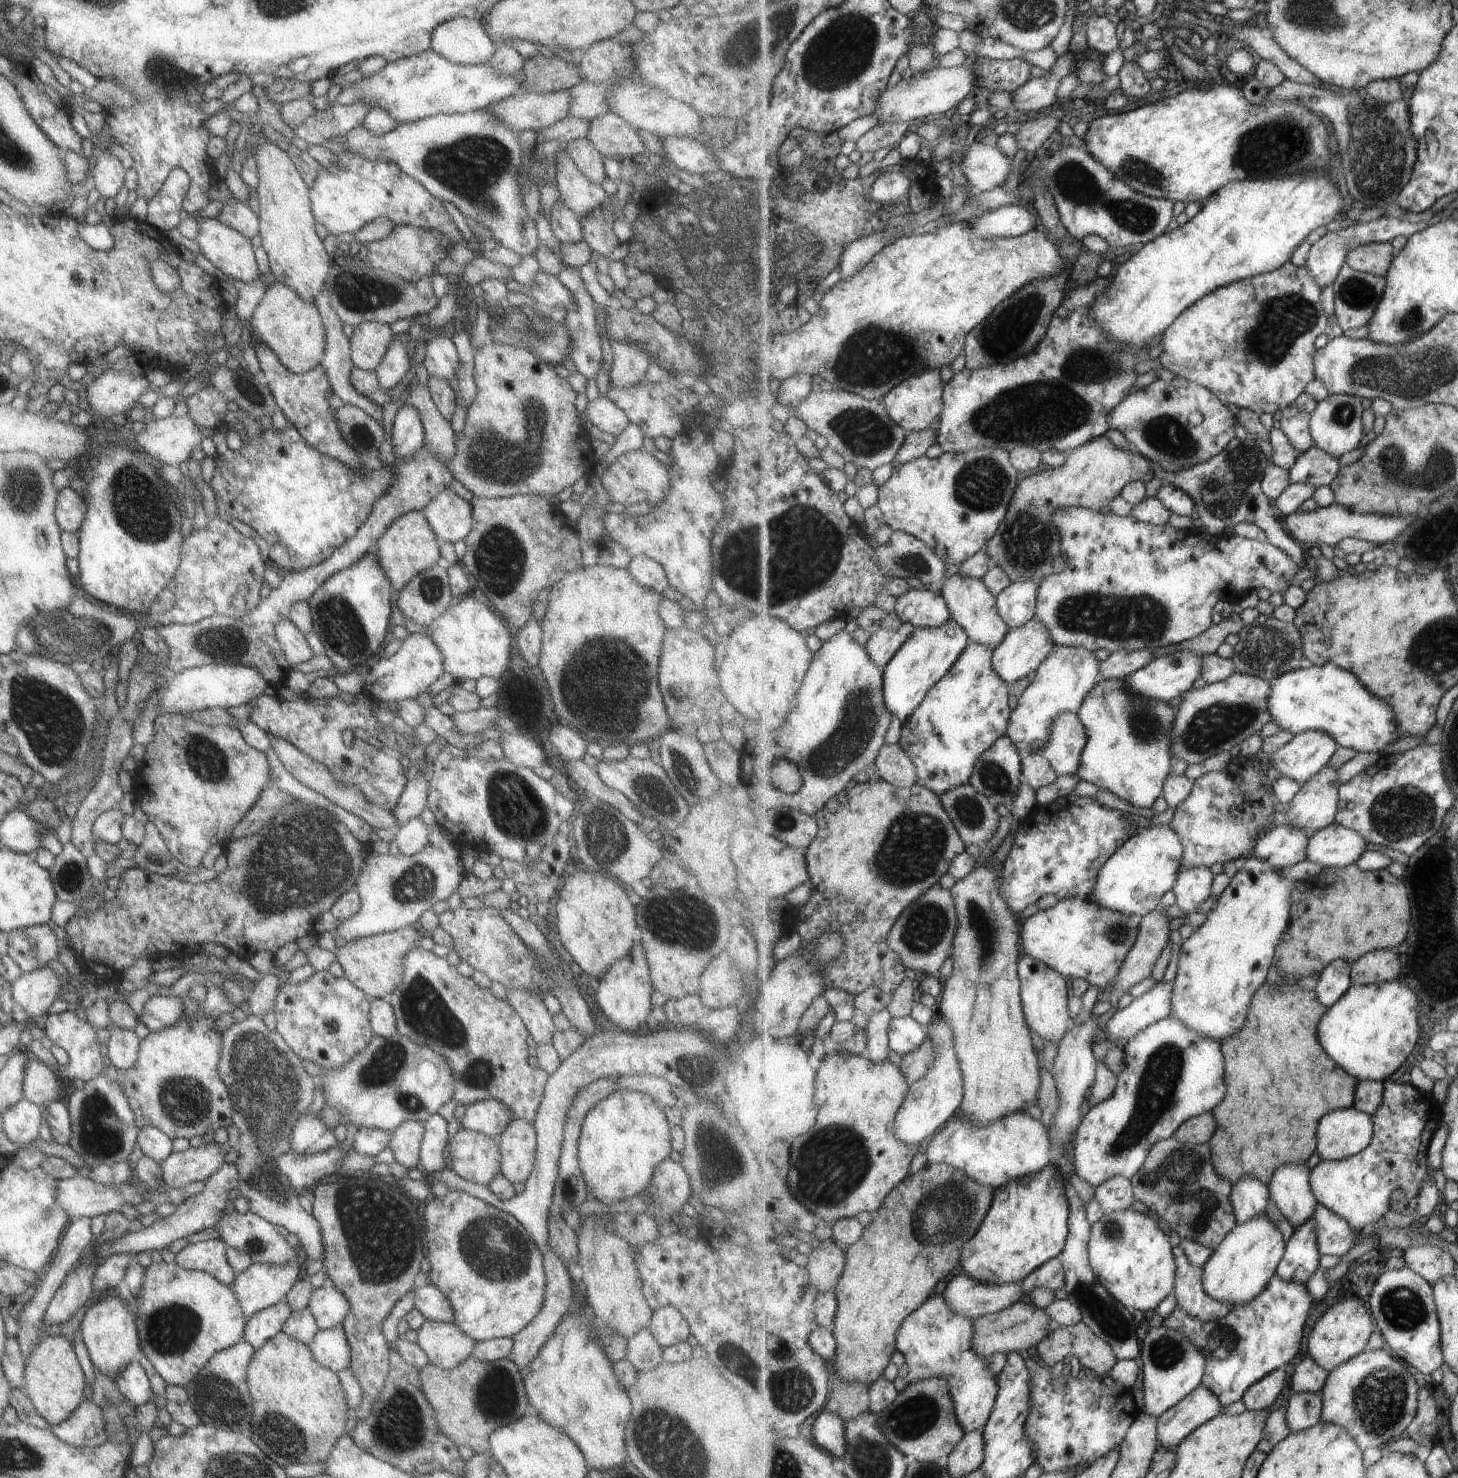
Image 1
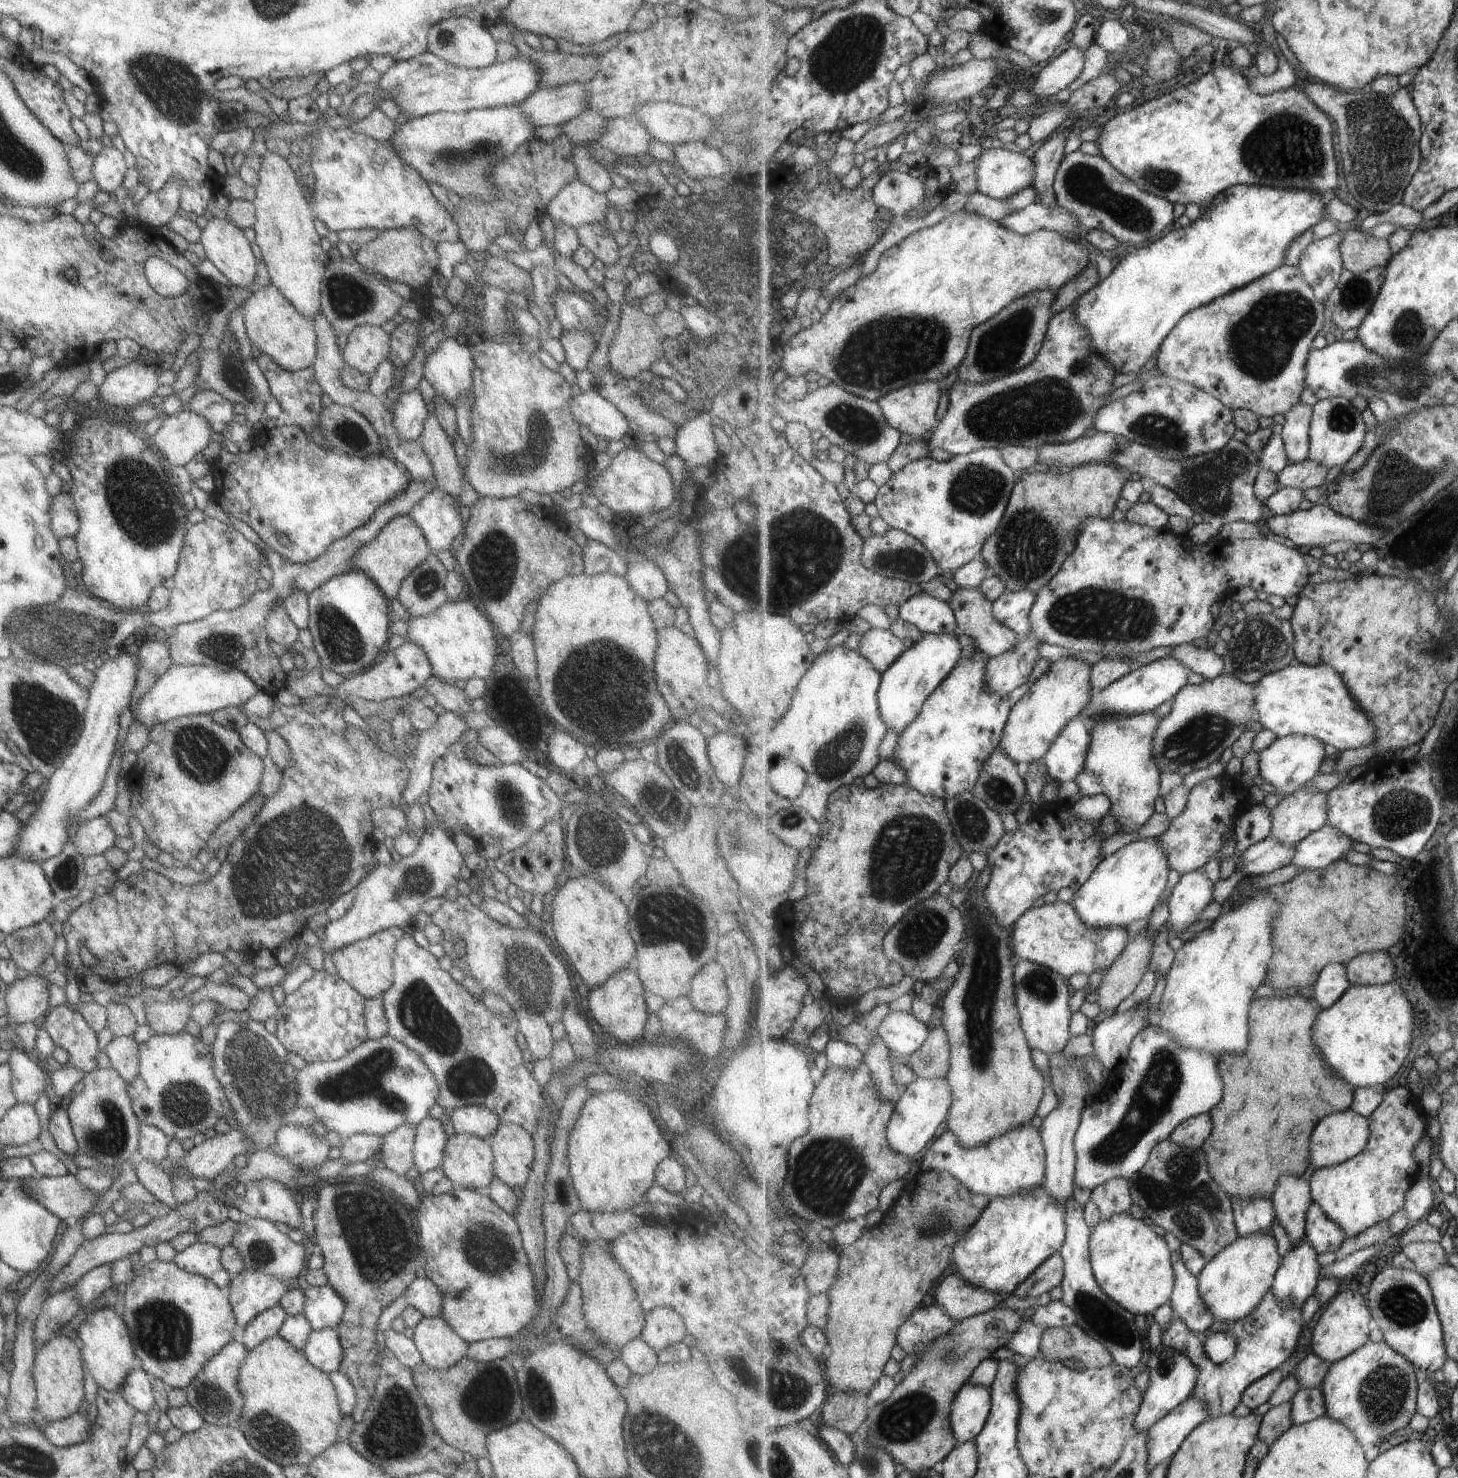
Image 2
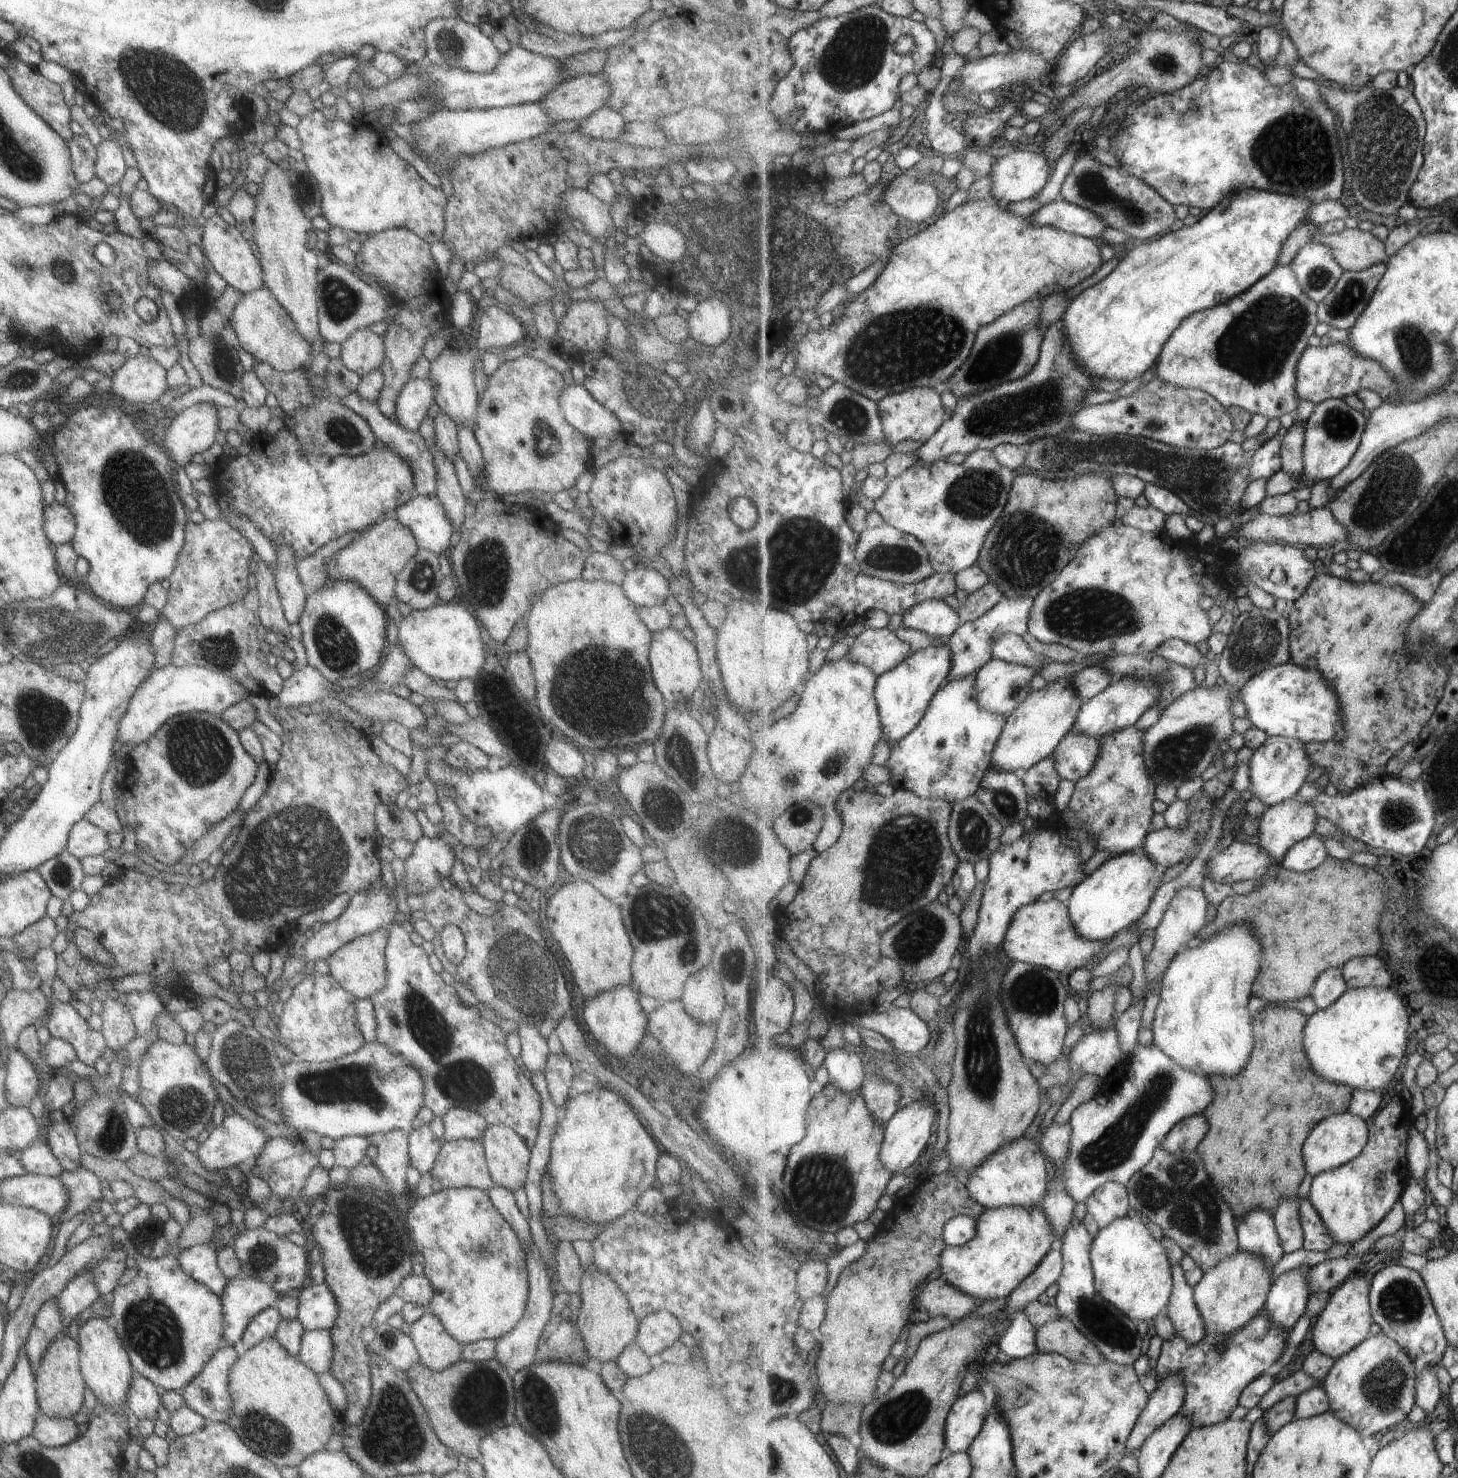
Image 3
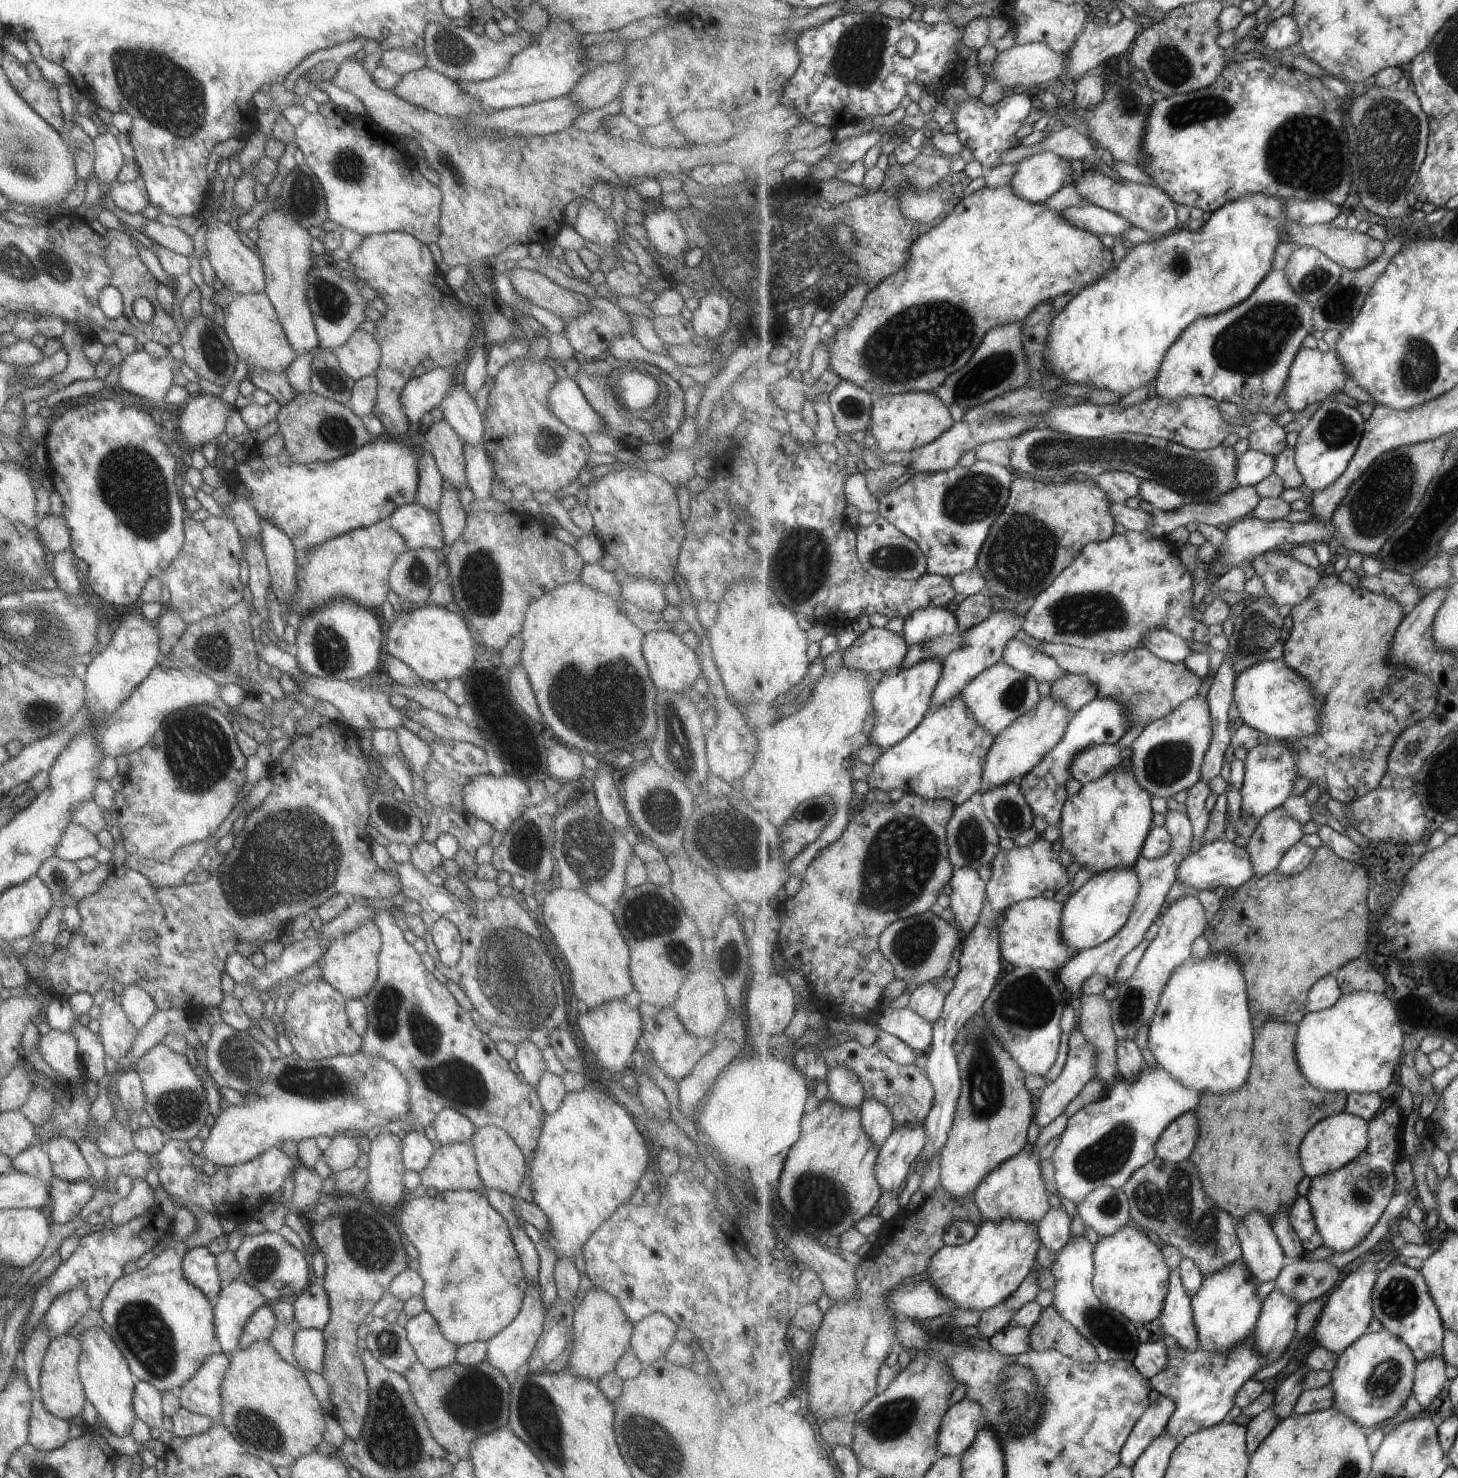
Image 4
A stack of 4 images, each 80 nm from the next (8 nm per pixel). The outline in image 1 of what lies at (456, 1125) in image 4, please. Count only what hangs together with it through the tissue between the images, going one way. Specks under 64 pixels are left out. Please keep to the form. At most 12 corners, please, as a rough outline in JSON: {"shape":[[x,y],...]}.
{"shape":[[495,1098],[458,1110],[463,1130],[493,1137],[509,1124]]}

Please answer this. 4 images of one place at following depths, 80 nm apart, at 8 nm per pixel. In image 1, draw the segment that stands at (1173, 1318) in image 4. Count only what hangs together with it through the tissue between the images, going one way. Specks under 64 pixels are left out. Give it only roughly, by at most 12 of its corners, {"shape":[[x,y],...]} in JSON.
{"shape":[[1177,1245],[1177,1305],[1201,1322],[1231,1311],[1203,1288],[1203,1268]]}

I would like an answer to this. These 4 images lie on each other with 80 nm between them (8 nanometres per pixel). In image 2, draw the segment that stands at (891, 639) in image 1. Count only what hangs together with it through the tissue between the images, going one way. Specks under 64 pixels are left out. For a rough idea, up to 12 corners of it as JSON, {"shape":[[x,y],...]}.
{"shape":[[873,628],[857,649],[879,675],[893,666],[913,640]]}

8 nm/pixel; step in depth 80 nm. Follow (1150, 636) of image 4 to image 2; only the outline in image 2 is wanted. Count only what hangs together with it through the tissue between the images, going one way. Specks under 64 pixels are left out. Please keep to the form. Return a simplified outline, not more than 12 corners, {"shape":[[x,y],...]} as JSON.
{"shape":[[1194,643],[1179,644],[1169,656],[1210,680],[1223,675],[1223,657]]}

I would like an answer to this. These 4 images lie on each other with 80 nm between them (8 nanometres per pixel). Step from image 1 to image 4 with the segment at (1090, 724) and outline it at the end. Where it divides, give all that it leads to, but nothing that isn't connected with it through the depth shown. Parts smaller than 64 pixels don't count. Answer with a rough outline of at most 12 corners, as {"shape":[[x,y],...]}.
{"shape":[[1130,766],[1069,796],[1058,848],[1092,876],[1135,868],[1153,797]]}

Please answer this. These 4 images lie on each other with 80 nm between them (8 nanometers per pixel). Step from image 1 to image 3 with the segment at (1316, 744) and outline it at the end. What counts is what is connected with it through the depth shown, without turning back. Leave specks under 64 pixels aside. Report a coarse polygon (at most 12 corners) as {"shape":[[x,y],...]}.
{"shape":[[1268,736],[1249,761],[1266,808],[1294,798],[1315,766],[1305,744]]}

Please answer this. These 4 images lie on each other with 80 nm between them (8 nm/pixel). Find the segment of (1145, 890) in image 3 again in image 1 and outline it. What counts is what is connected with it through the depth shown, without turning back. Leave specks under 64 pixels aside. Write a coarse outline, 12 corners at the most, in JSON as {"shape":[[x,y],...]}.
{"shape":[[1141,829],[1105,862],[1085,900],[1147,916],[1172,893],[1183,842]]}

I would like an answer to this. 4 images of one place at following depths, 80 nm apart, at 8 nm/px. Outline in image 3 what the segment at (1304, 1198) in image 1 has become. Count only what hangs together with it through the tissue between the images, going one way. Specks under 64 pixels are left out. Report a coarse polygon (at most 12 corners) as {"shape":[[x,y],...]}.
{"shape":[[1301,1194],[1282,1198],[1274,1220],[1287,1254],[1304,1248]]}

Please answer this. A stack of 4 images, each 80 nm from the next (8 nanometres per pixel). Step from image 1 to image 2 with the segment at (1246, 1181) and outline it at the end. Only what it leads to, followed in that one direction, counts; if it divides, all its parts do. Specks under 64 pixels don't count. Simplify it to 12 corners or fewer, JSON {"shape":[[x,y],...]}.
{"shape":[[1232,1198],[1241,1236],[1273,1235],[1270,1198]]}

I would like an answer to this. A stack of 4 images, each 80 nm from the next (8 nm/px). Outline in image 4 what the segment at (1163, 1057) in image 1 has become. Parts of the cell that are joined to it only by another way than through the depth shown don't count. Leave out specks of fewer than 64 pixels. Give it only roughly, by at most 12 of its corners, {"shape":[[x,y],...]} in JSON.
{"shape":[[1158,1063],[1070,1116],[1045,1156],[1076,1206],[1157,1158],[1201,1093]]}

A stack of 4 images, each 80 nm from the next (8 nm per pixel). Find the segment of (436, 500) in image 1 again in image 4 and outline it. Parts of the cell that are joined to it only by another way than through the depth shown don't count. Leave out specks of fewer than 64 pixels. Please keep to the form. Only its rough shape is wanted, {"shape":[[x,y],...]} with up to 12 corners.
{"shape":[[415,502],[384,522],[407,549],[444,545],[436,514]]}

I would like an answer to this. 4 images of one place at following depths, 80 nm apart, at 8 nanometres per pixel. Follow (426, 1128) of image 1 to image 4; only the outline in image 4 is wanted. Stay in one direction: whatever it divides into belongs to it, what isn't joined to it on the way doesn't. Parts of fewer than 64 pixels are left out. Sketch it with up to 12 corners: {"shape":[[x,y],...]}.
{"shape":[[422,1130],[402,1133],[403,1170],[419,1173],[436,1145]]}

